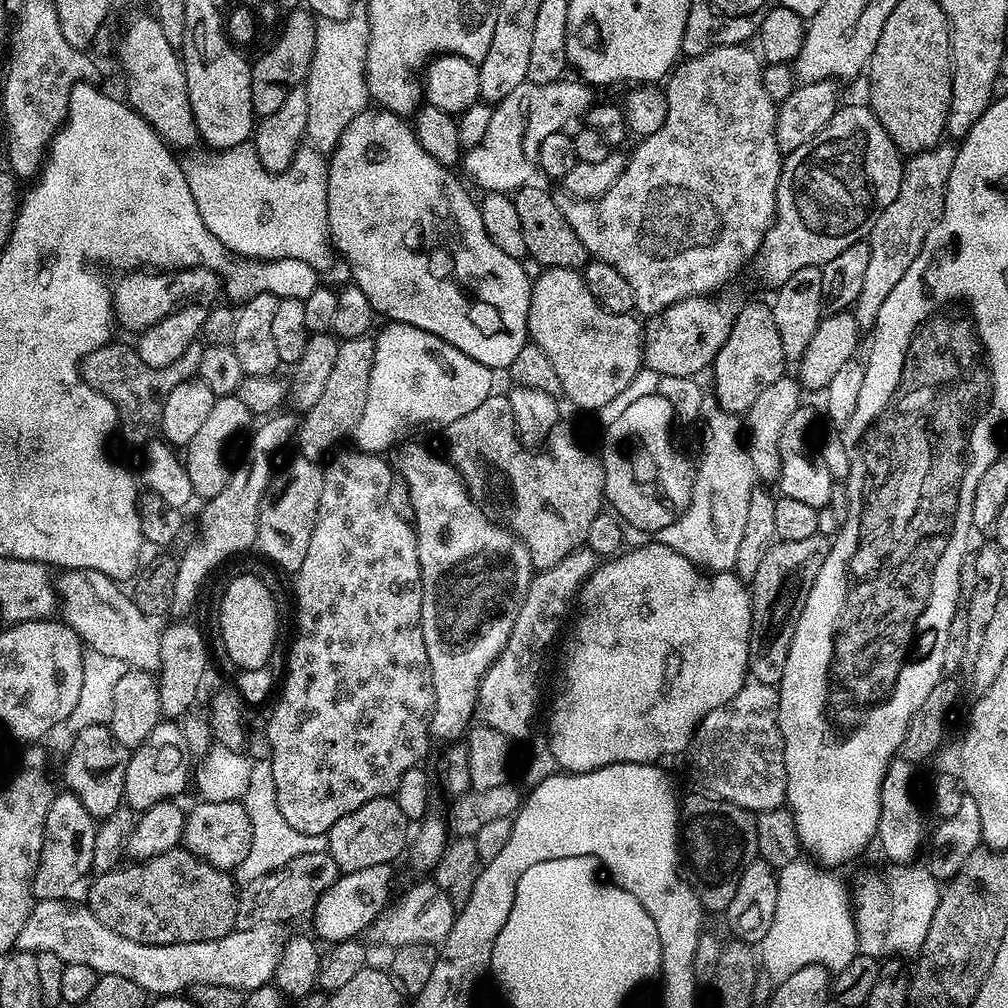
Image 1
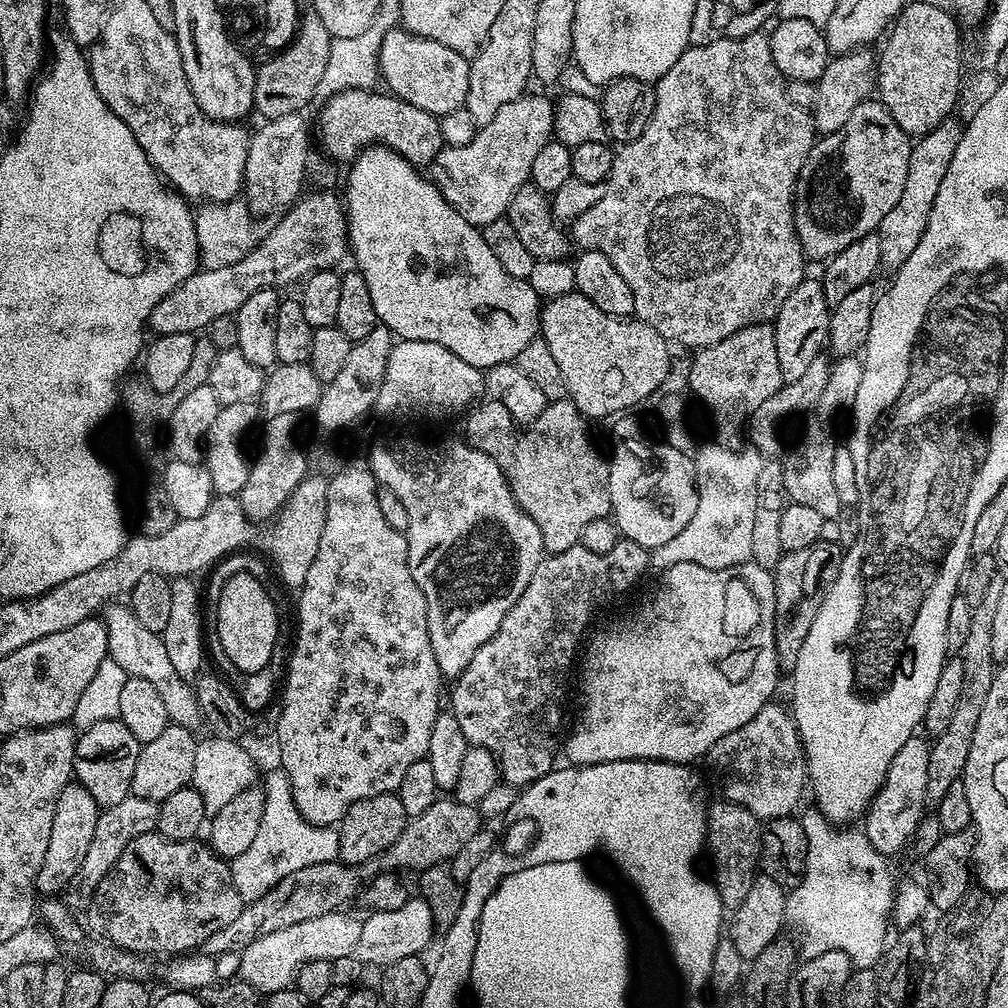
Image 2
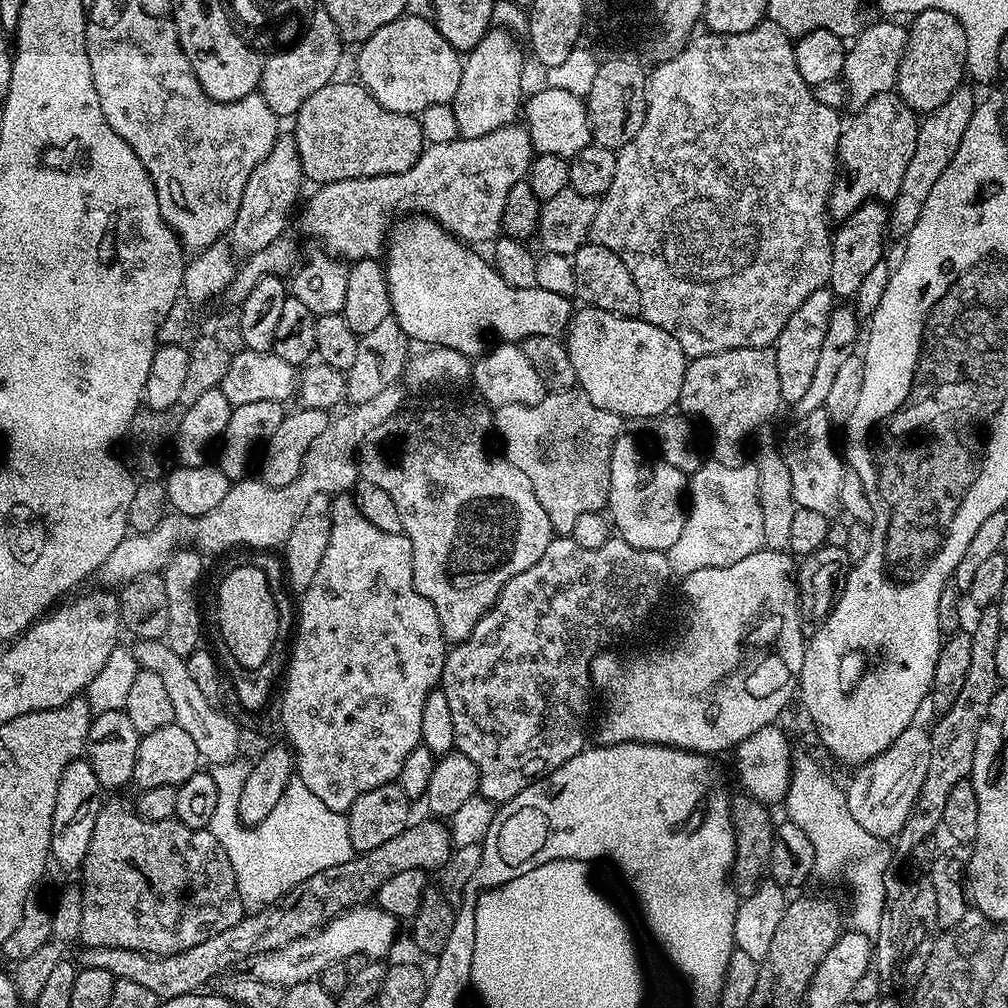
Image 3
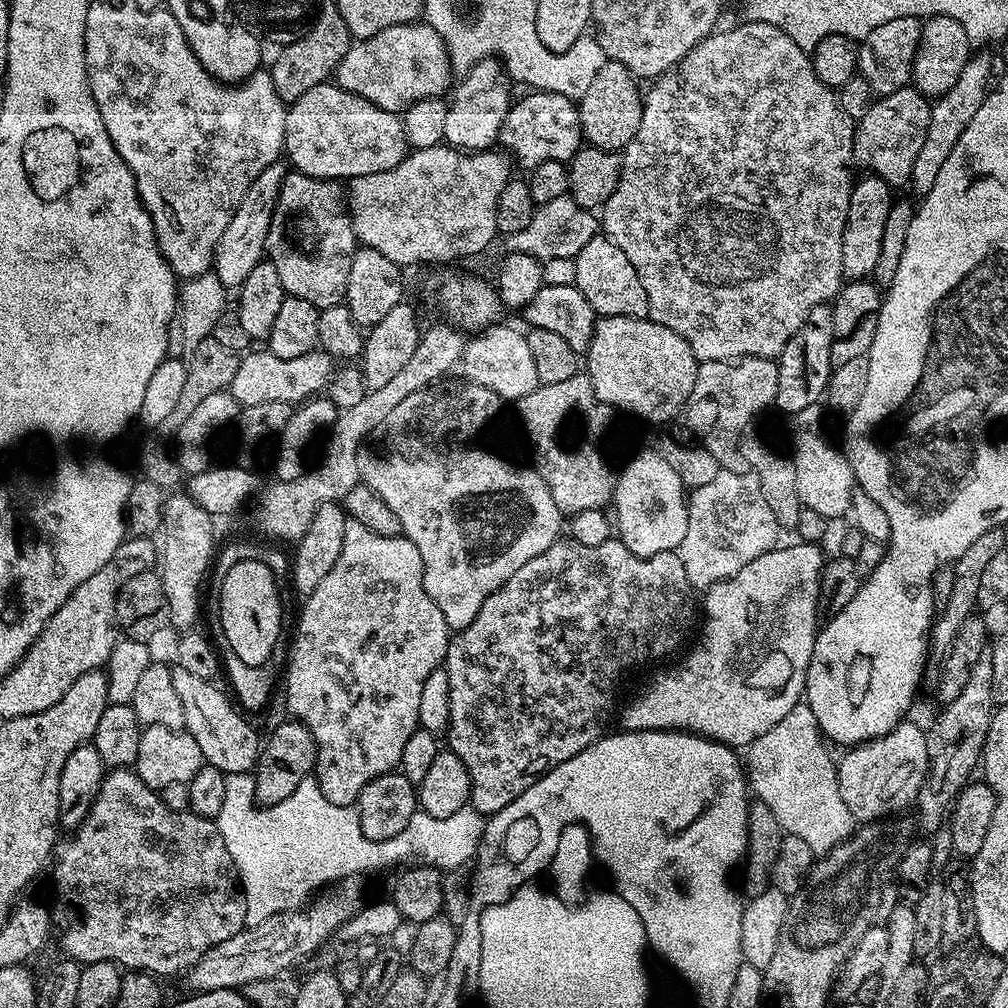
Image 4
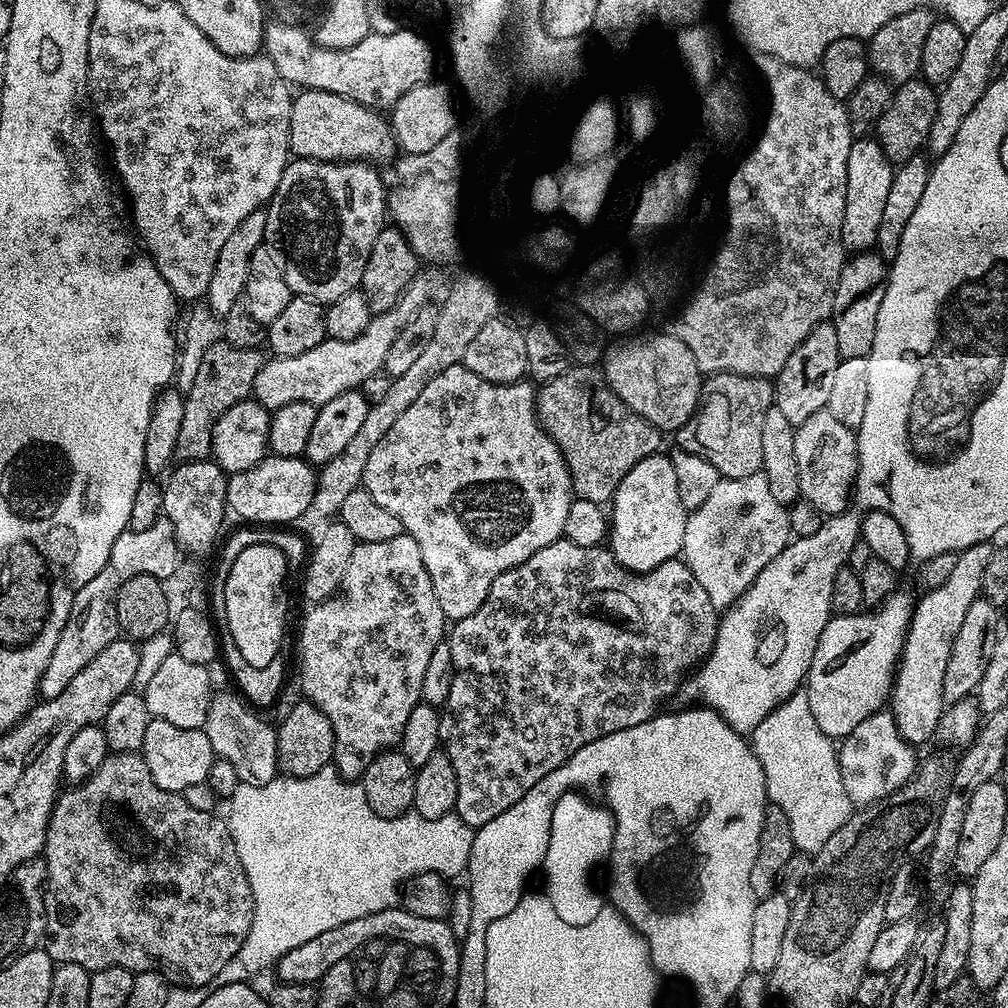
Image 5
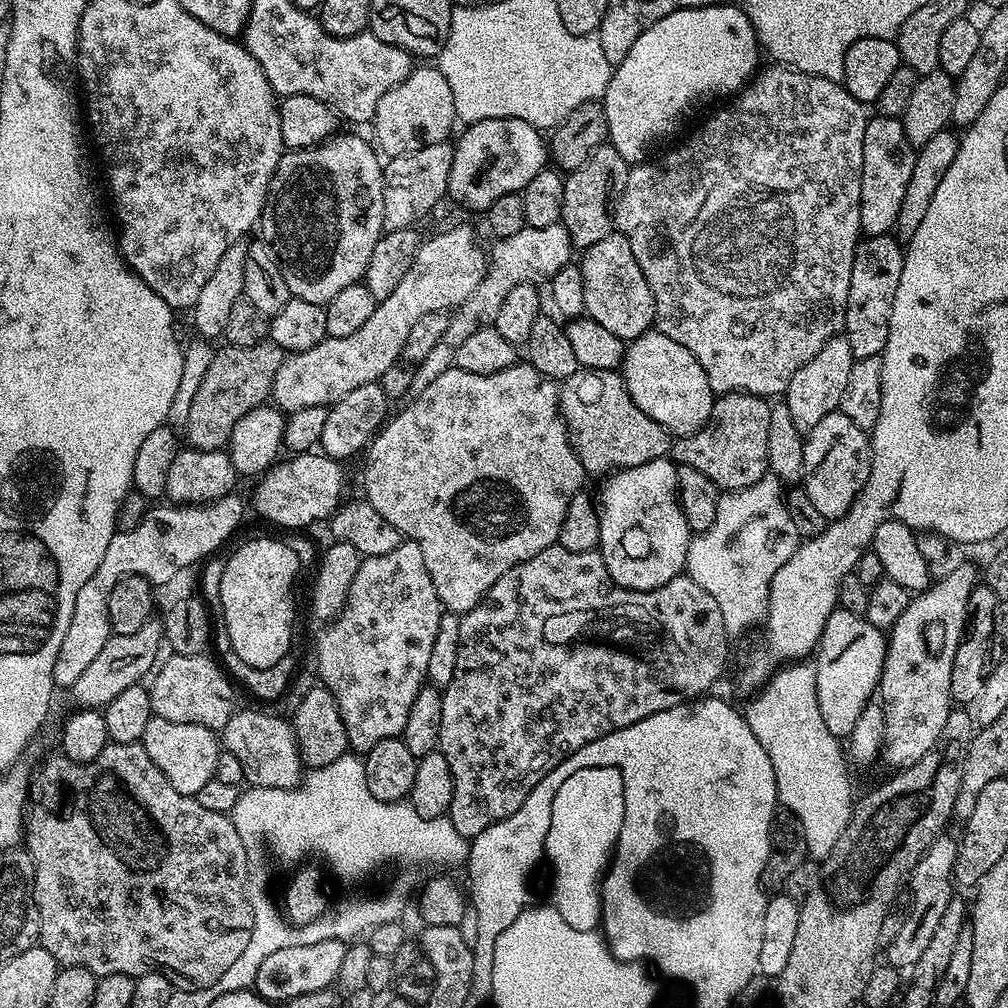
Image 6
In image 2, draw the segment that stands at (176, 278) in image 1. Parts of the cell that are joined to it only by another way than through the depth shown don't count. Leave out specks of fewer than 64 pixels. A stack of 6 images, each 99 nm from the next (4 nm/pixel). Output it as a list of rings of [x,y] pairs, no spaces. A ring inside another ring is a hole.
[[[312,190],[309,196],[301,195],[279,217],[280,221],[261,235],[256,245],[238,262],[230,266],[197,270],[184,284],[178,285],[152,311],[150,328],[156,336],[166,334],[193,334],[207,329],[214,318],[231,316],[246,302],[246,298],[258,294],[258,290],[275,288],[284,290],[287,284],[303,281],[313,272],[335,269],[349,255],[348,217],[344,214],[341,197],[335,191]]]

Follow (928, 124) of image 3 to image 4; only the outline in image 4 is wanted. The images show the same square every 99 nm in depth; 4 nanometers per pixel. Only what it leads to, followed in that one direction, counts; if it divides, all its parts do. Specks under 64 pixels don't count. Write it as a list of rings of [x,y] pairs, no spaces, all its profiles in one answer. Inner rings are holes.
[[[987,51],[977,52],[980,52],[977,56],[976,53],[969,55],[962,74],[958,74],[958,82],[954,82],[954,86],[950,86],[950,90],[946,90],[946,94],[939,96],[932,104],[930,126],[926,126],[926,138],[918,150],[918,159],[914,162],[910,181],[910,188],[917,192],[917,197],[923,198],[930,190],[930,186],[938,182],[938,174],[942,171],[946,158],[950,158],[954,146],[958,146],[958,138],[962,138],[962,130],[970,126],[970,118],[974,118],[978,106],[982,106],[982,102],[988,97],[990,91],[988,75],[992,72],[992,60],[984,53]]]

